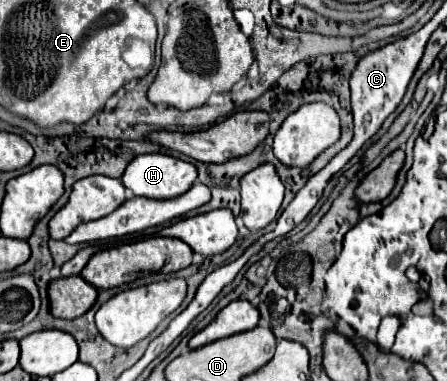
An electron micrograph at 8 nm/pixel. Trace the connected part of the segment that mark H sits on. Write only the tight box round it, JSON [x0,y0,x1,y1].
[122,153,198,199]

